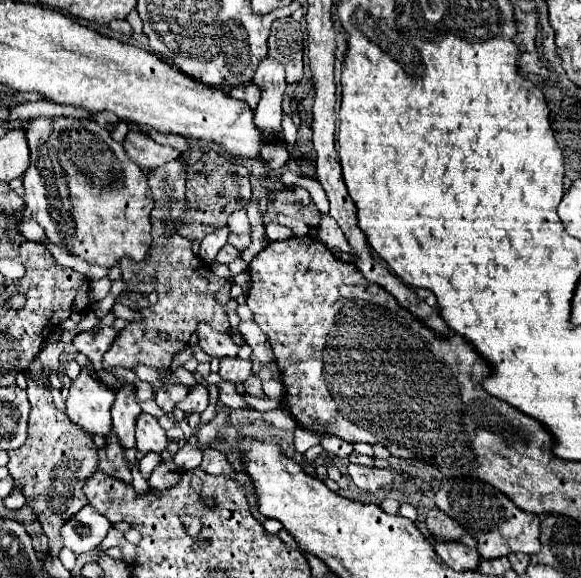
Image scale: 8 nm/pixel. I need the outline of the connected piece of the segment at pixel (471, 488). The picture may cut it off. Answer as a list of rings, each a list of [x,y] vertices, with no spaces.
[[[450,479],[436,493],[436,507],[460,523],[476,541],[482,559],[498,559],[510,553],[540,553],[540,517],[518,509],[504,493],[476,479]]]

